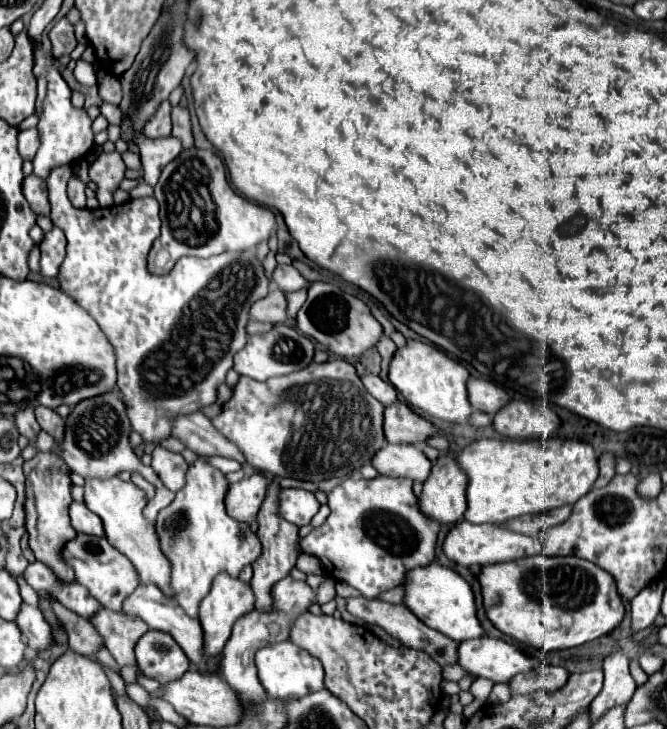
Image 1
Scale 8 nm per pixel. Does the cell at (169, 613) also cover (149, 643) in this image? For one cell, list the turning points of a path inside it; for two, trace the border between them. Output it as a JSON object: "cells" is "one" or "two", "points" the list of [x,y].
{"cells":"two","points":[[149,629],[170,634],[180,645],[180,648],[182,648],[193,666]]}

